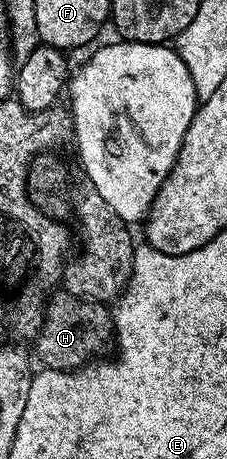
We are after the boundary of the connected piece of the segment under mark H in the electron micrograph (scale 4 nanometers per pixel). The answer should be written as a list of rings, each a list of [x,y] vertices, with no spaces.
[[[61,291],[45,306],[45,321],[37,332],[35,344],[42,366],[71,370],[79,369],[82,365],[88,365],[94,359],[100,358],[104,354],[101,352],[108,345],[110,348],[113,340],[113,316],[104,304],[70,297],[68,293]]]

